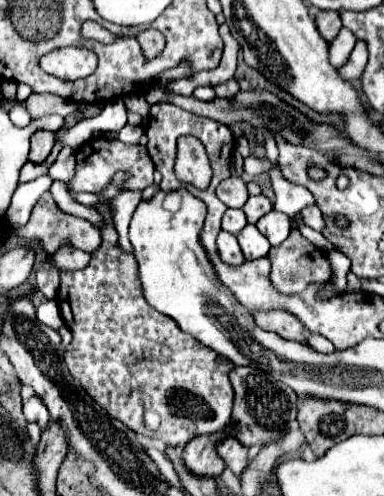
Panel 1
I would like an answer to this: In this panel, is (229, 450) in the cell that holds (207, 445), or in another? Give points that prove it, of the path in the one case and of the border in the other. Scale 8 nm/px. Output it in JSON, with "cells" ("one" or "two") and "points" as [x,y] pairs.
{"cells":"two","points":[[225,466],[224,462],[221,461],[220,455],[218,454],[217,447],[220,442],[223,442],[230,436]]}

